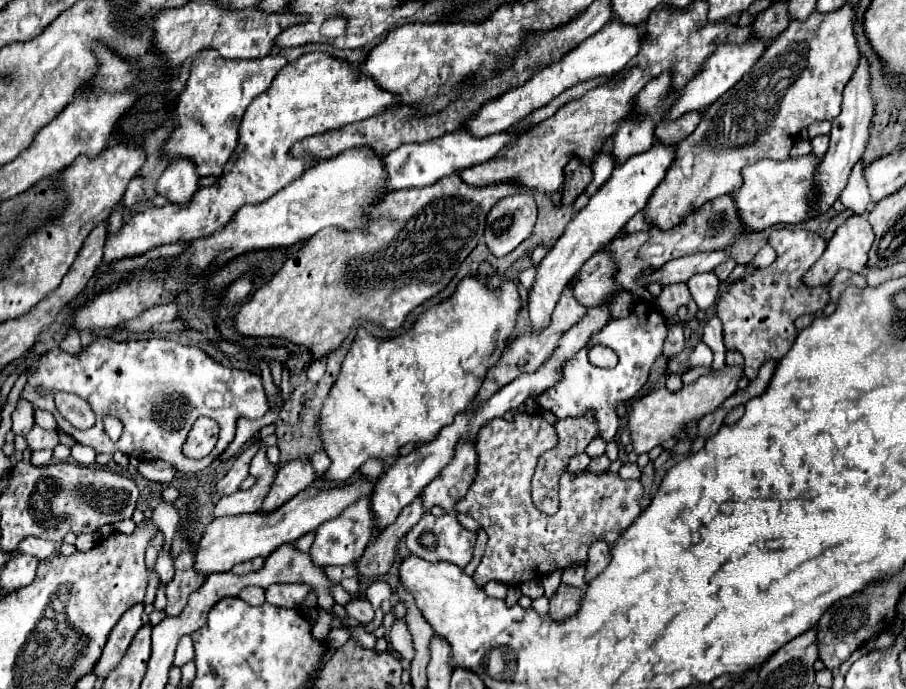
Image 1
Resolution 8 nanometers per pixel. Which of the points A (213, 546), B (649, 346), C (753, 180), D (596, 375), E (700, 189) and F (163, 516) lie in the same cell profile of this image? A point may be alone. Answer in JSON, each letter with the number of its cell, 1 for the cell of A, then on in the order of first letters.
{"A":1,"B":2,"C":3,"D":2,"E":4,"F":5}

